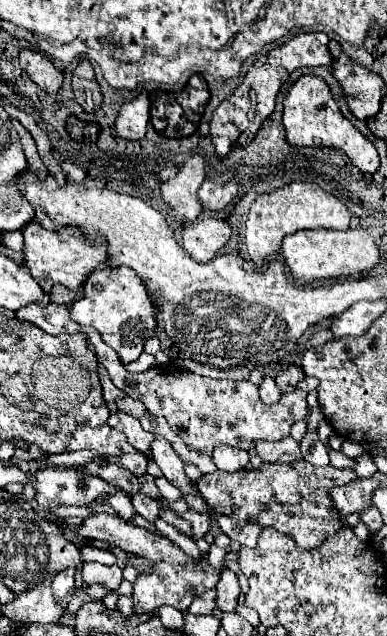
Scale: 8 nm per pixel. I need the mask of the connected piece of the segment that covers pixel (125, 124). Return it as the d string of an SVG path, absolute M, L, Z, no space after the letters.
M143 89L135 99L125 103L117 115L115 129L123 139L143 139L149 123L149 91Z

